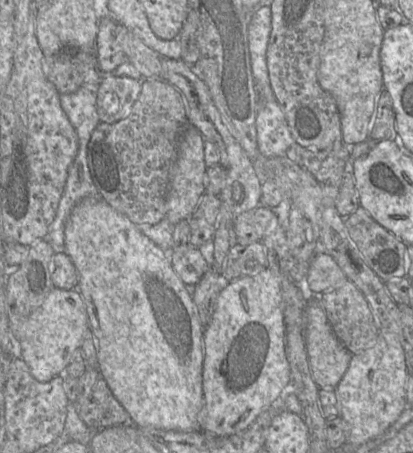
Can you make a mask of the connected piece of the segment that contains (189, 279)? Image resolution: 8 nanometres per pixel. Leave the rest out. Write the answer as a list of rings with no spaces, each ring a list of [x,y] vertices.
[[[190,244],[171,248],[168,255],[174,271],[184,285],[196,285],[210,269],[198,248]]]

